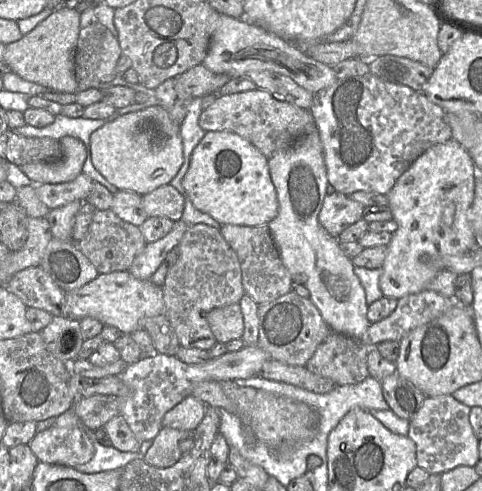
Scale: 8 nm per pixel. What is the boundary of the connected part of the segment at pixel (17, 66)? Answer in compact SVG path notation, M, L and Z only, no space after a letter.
M59 6L20 40L6 45L3 58L9 71L26 81L40 84L56 92L76 94L78 91L74 54L79 36L80 15L75 8Z

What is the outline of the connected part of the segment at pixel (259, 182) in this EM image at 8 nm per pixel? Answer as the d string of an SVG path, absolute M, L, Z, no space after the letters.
M207 132L192 152L182 185L194 207L221 225L267 225L279 212L268 162L269 159L237 134Z

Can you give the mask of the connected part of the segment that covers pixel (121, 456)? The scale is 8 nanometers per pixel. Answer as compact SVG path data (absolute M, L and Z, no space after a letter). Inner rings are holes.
M88 431L88 434L93 442L95 454L89 462L74 467L81 473L92 474L106 470L122 469L129 462L142 457L139 452L125 452L113 446L102 445L96 439L94 431Z

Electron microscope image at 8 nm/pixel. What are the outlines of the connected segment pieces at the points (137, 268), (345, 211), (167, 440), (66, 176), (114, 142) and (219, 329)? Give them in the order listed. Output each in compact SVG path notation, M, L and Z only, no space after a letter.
M182 219L174 222L171 231L163 238L147 243L143 251L133 260L128 272L137 279L150 280L165 261L168 252L177 246L189 228Z
M335 191L325 196L318 220L331 236L338 238L347 227L363 218L364 208L361 203Z
M162 427L143 458L154 467L170 467L182 457L179 444L188 438L194 439L194 431Z
M66 136L59 140L63 156L53 162L34 162L20 167L34 184L70 182L83 172L85 145L77 138Z
M159 105L121 115L90 136L91 160L96 170L121 191L146 195L169 184L183 164L180 127Z
M238 303L211 310L207 322L216 341L220 343L241 339L244 333L243 314Z

